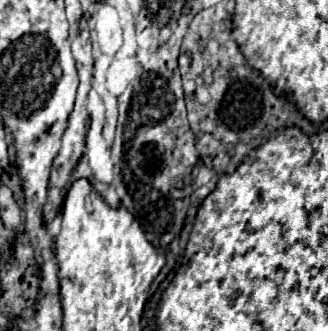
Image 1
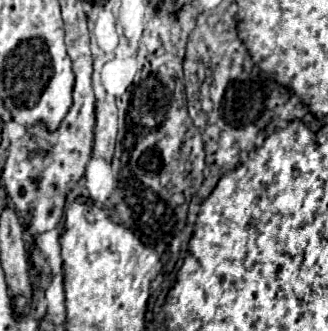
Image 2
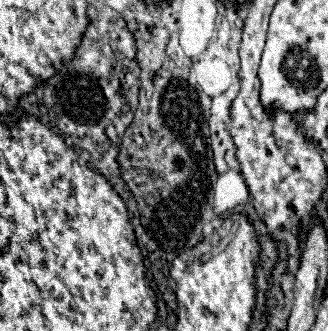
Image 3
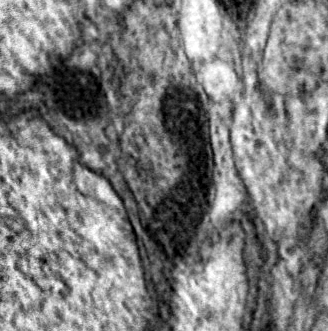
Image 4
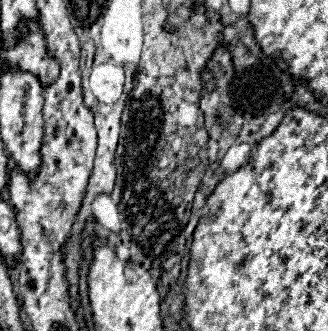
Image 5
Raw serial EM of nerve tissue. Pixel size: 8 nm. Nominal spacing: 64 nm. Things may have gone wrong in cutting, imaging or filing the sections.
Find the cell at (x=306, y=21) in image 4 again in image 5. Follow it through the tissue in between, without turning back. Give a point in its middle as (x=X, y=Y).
(x=30, y=56)

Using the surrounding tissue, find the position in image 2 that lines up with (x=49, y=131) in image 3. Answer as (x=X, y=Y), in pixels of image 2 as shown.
(x=278, y=131)

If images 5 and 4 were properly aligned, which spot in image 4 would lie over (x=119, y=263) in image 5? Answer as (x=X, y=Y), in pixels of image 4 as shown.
(x=208, y=263)

